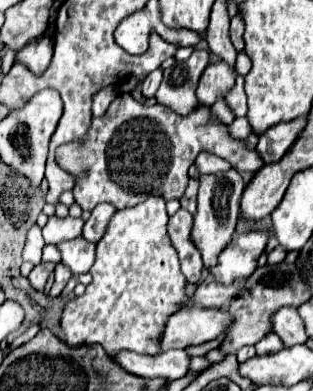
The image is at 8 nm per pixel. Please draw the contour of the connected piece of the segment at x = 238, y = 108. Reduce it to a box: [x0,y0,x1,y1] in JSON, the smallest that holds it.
[224,75,246,117]

